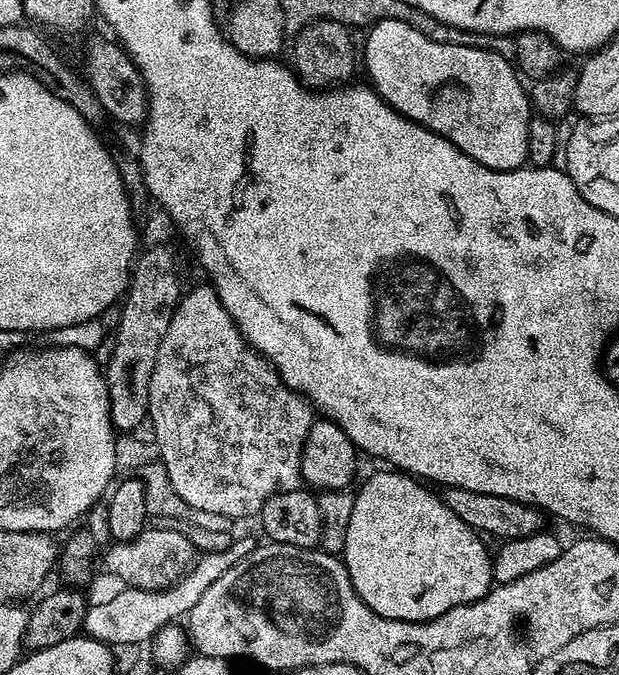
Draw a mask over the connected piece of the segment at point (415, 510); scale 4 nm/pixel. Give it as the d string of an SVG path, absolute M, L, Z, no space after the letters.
M384 471L388 472L374 473L360 489L355 489L354 510L346 530L342 559L358 598L382 618L415 624L438 618L454 606L481 600L494 584L490 548L488 552L480 541L483 540L481 533L466 526L466 522L446 506L443 498L431 492L433 489L427 483L407 472Z

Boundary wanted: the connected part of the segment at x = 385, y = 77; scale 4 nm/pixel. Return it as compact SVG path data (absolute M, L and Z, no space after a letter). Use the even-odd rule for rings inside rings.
M378 21L367 29L366 34L364 48L362 44L362 64L368 67L367 79L371 87L389 106L406 118L426 126L431 132L444 136L482 166L499 172L525 167L528 160L530 96L513 61L490 49L431 41L422 34L422 30L416 30L405 21Z

